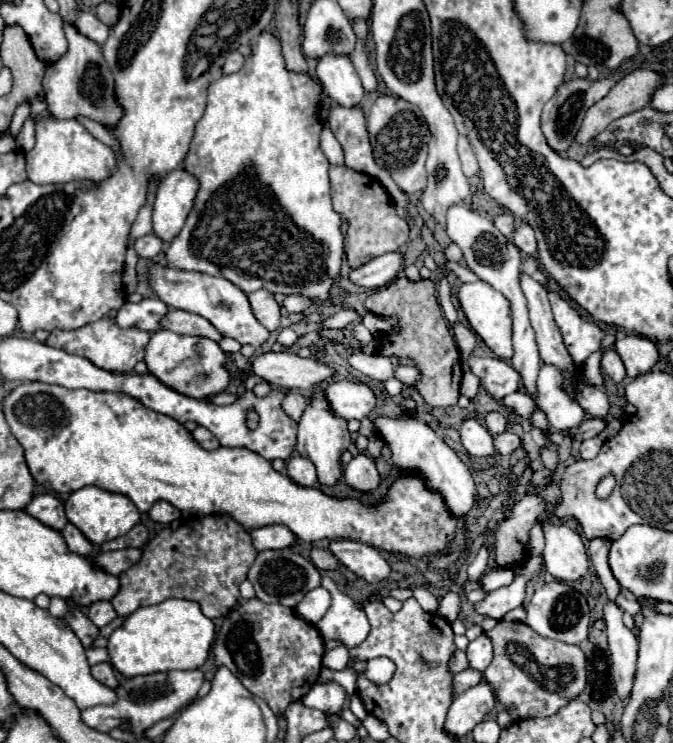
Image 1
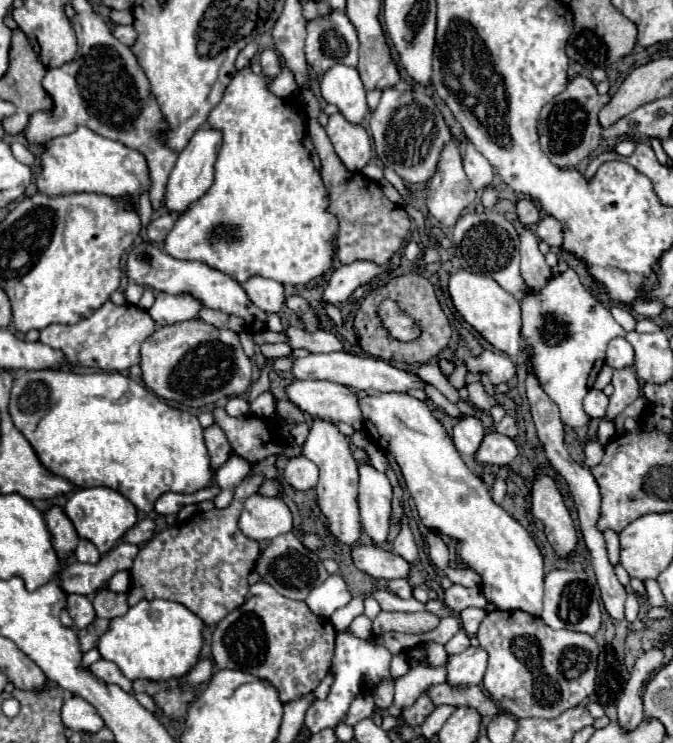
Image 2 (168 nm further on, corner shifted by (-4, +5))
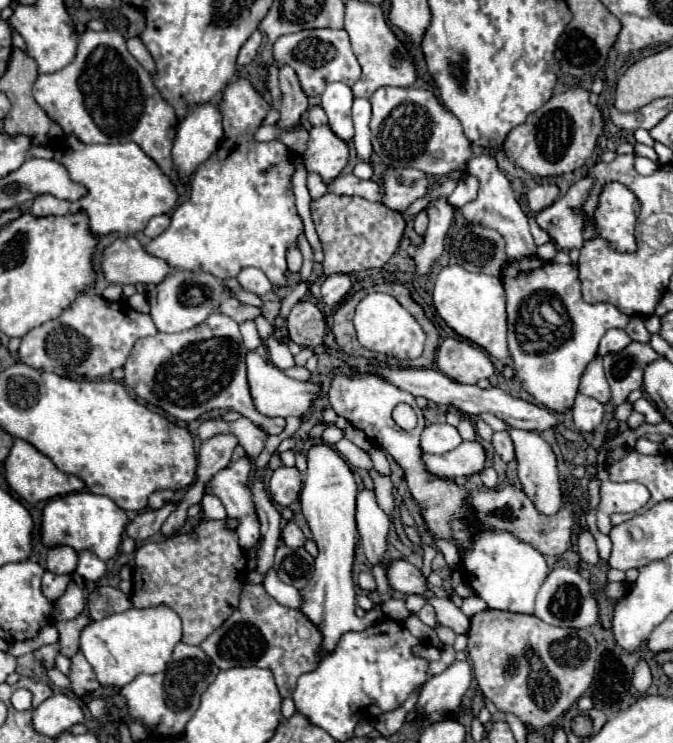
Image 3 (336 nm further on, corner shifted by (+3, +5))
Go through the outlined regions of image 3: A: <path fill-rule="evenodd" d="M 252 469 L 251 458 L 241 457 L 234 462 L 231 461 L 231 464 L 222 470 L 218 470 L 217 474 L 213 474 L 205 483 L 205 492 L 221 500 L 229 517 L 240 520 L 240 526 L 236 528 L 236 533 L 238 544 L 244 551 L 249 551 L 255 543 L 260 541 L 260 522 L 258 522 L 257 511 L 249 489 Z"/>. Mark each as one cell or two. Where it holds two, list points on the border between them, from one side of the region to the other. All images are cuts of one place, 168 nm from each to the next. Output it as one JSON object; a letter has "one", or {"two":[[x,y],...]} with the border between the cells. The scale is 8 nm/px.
{"A":"one"}

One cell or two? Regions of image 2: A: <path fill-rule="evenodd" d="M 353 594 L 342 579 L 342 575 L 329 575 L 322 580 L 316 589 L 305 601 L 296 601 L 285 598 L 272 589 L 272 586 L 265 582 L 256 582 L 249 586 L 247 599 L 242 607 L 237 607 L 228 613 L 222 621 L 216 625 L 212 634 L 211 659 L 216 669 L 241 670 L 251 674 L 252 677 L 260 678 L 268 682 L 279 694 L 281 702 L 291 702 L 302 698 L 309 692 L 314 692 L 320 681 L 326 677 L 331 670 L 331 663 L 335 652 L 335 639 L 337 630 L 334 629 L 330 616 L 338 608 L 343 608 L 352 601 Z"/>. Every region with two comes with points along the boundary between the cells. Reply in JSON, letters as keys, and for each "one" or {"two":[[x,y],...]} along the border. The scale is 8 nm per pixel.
{"A":{"two":[[305,601],[304,603],[314,613],[328,619]]}}

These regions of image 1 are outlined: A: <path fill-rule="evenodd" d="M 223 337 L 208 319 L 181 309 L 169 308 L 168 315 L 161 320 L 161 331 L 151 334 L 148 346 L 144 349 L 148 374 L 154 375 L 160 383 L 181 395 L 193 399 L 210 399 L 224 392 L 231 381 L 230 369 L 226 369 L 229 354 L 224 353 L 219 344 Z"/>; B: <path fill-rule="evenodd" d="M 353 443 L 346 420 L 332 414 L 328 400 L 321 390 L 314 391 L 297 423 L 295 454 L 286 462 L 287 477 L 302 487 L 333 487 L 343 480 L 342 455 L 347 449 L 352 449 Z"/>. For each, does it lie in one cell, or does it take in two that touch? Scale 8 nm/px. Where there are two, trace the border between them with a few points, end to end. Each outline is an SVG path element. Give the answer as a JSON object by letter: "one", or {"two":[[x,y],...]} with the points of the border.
{"A":{"two":[[161,328],[167,328],[183,334],[205,336],[218,342]]},"B":{"two":[[295,452],[297,451],[311,462],[315,469],[316,482],[318,484]]}}

